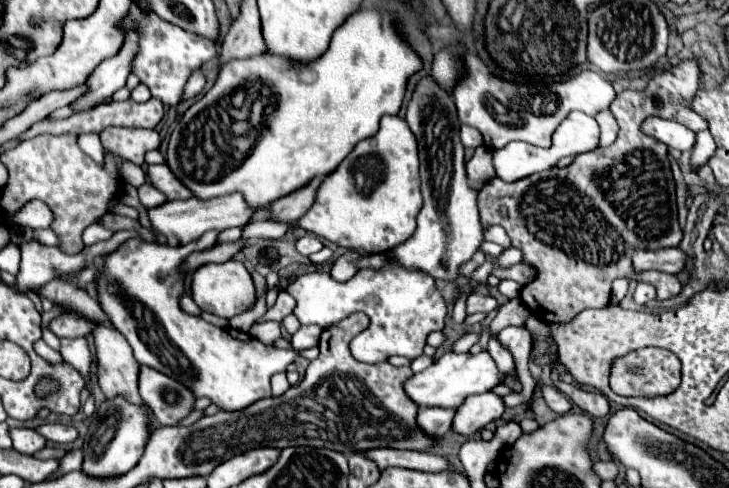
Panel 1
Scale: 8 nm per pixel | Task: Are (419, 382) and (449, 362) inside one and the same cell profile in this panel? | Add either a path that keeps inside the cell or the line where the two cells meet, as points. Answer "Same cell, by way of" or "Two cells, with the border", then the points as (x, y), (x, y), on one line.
Same cell, by way of (434, 377)

